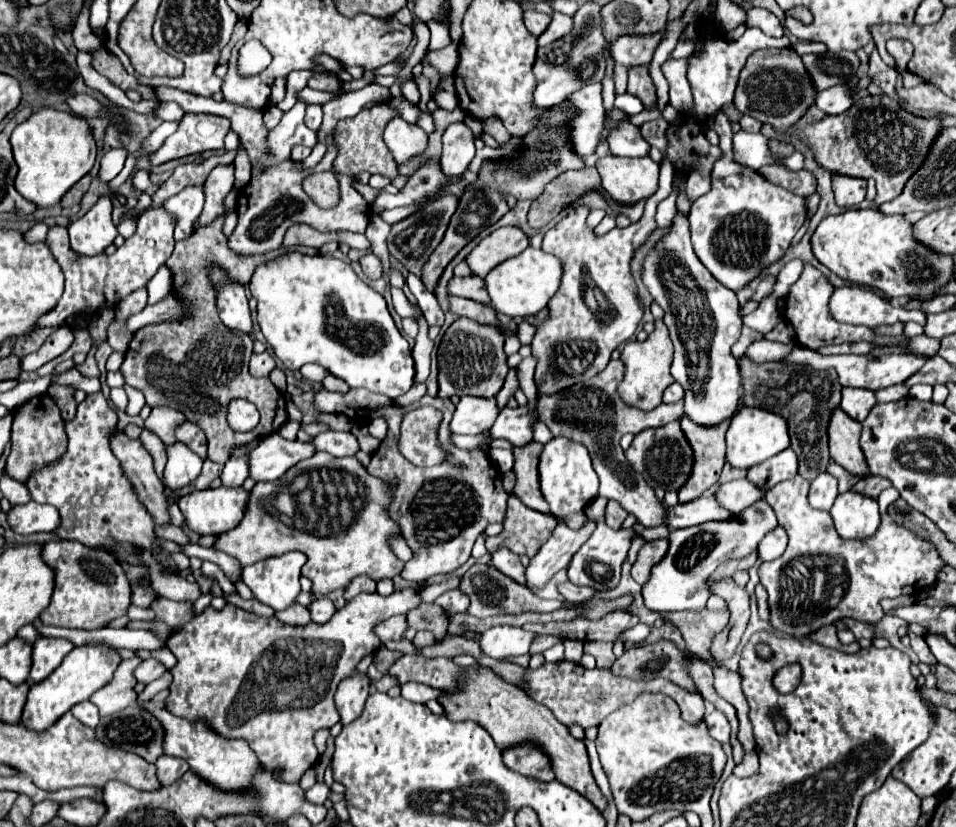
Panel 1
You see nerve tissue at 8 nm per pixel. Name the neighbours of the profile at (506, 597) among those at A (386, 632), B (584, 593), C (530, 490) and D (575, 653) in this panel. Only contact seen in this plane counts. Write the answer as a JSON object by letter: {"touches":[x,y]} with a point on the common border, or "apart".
{"A":"apart","B":{"touches":[571,601]},"C":"apart","D":"apart"}

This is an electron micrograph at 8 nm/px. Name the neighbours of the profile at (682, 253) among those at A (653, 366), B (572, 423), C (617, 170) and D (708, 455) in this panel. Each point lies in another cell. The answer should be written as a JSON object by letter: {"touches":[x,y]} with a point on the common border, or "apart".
{"A":{"touches":[672,348]},"B":{"touches":[683,406]},"C":"apart","D":{"touches":[705,424]}}

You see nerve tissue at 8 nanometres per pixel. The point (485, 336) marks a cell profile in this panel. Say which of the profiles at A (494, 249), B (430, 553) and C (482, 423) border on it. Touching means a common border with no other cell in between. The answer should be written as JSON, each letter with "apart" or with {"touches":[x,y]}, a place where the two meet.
{"A":"apart","B":{"touches":[443,397]},"C":{"touches":[477,396]}}

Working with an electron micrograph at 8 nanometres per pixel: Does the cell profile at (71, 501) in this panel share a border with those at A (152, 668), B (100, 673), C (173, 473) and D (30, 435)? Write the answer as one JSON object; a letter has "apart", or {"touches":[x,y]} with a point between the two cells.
{"A":"apart","B":"apart","C":"apart","D":{"touches":[57,458]}}

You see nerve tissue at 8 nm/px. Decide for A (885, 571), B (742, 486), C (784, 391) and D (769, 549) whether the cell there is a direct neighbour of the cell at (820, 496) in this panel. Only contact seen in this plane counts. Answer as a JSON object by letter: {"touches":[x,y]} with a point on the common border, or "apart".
{"A":{"touches":[810,505]},"B":"apart","C":{"touches":[818,475]},"D":"apart"}

